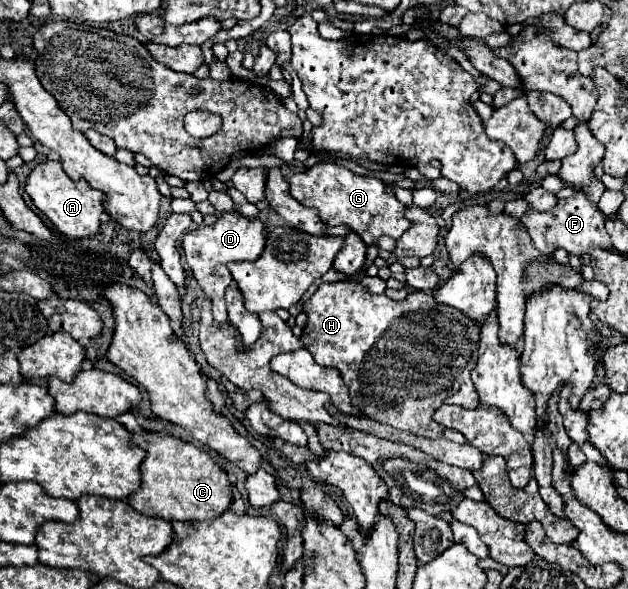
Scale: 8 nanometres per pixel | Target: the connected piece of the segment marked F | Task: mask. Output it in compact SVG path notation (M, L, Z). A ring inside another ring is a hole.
M576 191L568 199L560 199L558 205L552 207L550 211L538 213L538 209L528 209L520 217L520 221L528 229L532 241L534 241L534 247L542 255L550 255L560 247L566 249L570 255L576 255L576 257L592 251L596 247L612 249L612 239L610 239L610 235L606 233L606 227L604 227L606 215L598 209L598 205L590 205L590 199L582 191Z

